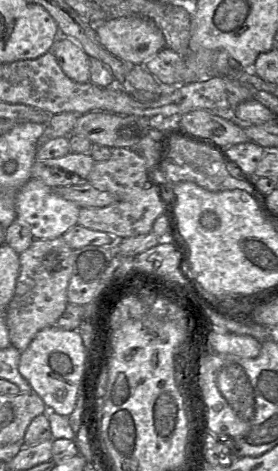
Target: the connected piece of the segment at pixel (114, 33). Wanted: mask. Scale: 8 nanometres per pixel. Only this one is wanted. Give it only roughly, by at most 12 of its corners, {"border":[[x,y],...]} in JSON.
{"border":[[143,16],[94,26],[102,46],[143,64],[166,47]]}

